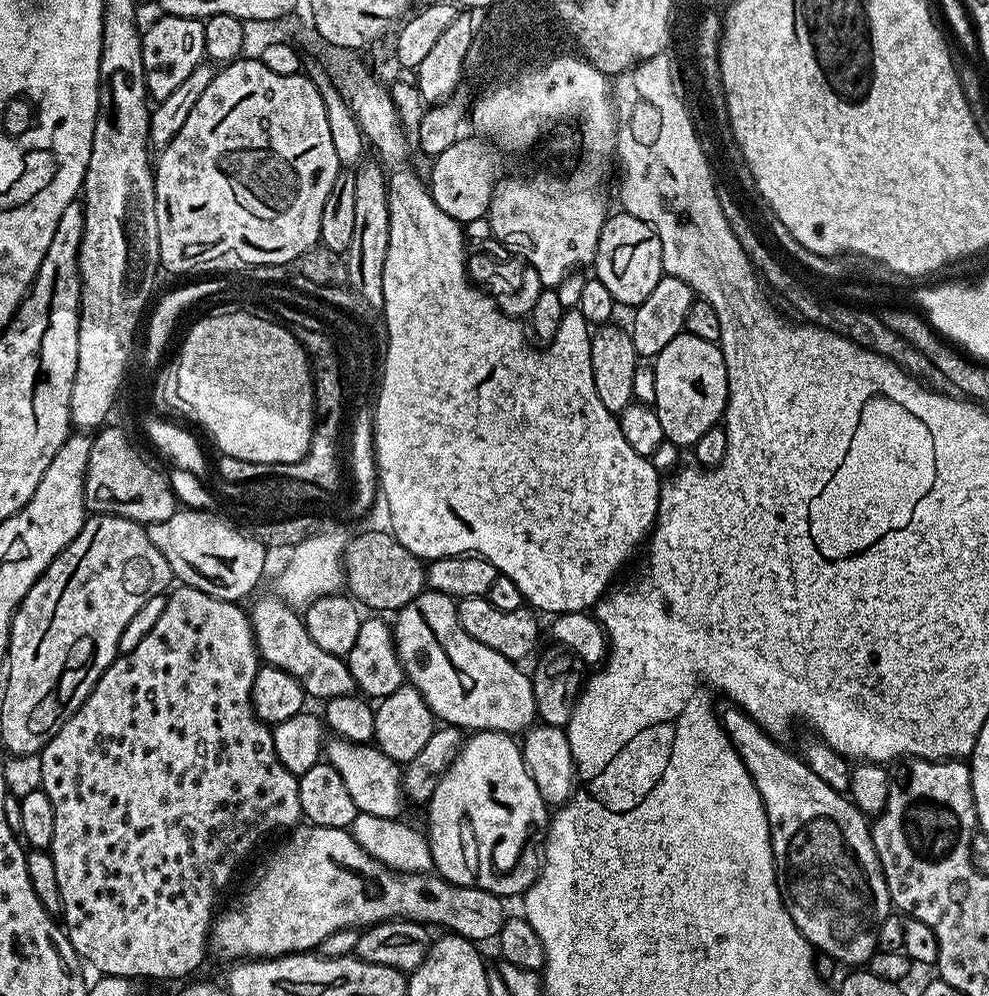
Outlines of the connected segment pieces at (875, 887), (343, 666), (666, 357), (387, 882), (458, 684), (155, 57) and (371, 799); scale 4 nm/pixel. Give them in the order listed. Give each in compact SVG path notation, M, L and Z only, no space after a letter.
M737 707L731 711L719 715L720 725L728 733L731 747L739 752L742 762L748 767L750 778L756 783L760 799L764 801L764 814L772 829L772 857L776 867L778 890L780 891L782 902L788 906L788 913L794 922L794 926L798 926L798 930L808 939L809 944L814 946L817 953L824 951L826 955L832 955L836 960L845 960L846 963L852 964L848 966L859 965L856 964L859 960L866 959L868 955L877 955L876 939L878 938L878 930L882 926L885 915L893 911L892 899L887 888L884 887L882 866L876 862L874 842L870 838L869 821L865 819L860 809L853 805L851 799L846 798L845 793L834 791L825 782L822 782L821 778L813 776L810 766L803 759L798 758L797 753L795 756L794 753L787 752L782 745L772 744L773 737L766 734L764 729L756 725L754 721L748 719L746 712Z
M275 594L264 596L261 600L253 599L250 607L250 619L252 621L252 633L256 639L256 651L260 653L260 659L265 665L273 668L281 668L286 670L286 674L290 674L304 688L305 697L312 696L317 702L325 700L333 700L339 696L351 696L357 691L354 678L348 669L347 659L330 654L326 650L322 650L322 646L318 646L318 642L314 642L314 638L310 638L310 634L306 630L301 613L293 608L291 604L280 599Z
M681 332L654 358L656 420L665 441L677 446L691 446L711 427L719 425L728 404L726 362L719 343Z
M308 824L307 826L297 826L291 829L285 836L288 837L269 854L268 861L264 864L264 869L256 876L256 881L225 912L223 909L215 917L214 927L210 933L210 952L213 957L216 955L218 959L228 960L227 962L243 962L249 958L271 958L273 956L290 956L294 952L312 952L319 949L320 944L326 938L330 938L330 934L334 934L338 930L346 930L347 928L363 930L368 925L377 924L383 920L419 920L428 926L441 924L444 927L441 929L473 942L481 942L480 940L495 941L499 937L506 919L506 911L504 912L505 901L501 897L490 894L481 888L449 884L438 874L425 874L423 872L405 874L388 868L382 862L375 860L369 852L362 850L362 846L358 846L358 842L347 828L327 828L317 824Z
M424 590L420 596L395 613L394 651L407 683L420 691L433 716L445 725L478 732L527 732L538 720L529 673L523 672L520 669L523 667L517 661L508 660L498 654L498 650L490 650L490 646L482 646L482 642L470 638L470 634L462 630L462 622L458 622L456 606L457 601L451 596Z
M194 16L159 17L152 25L142 32L142 62L146 70L146 86L148 95L153 101L159 102L170 98L175 88L194 70L194 66L205 63L206 34L204 20Z
M332 738L322 749L323 759L334 770L338 770L339 777L346 786L350 798L354 798L357 812L374 814L378 818L397 819L401 815L406 797L401 765L394 763L375 743L355 744L349 740Z

